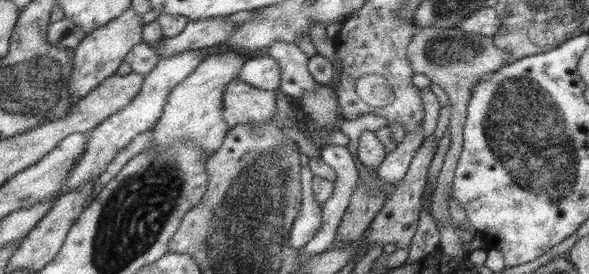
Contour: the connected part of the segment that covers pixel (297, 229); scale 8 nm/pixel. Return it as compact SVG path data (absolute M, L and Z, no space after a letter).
M302 163L299 175L301 180L301 205L289 232L289 245L295 249L302 248L321 227L323 213L321 204L313 198L311 189L313 174L306 164Z

